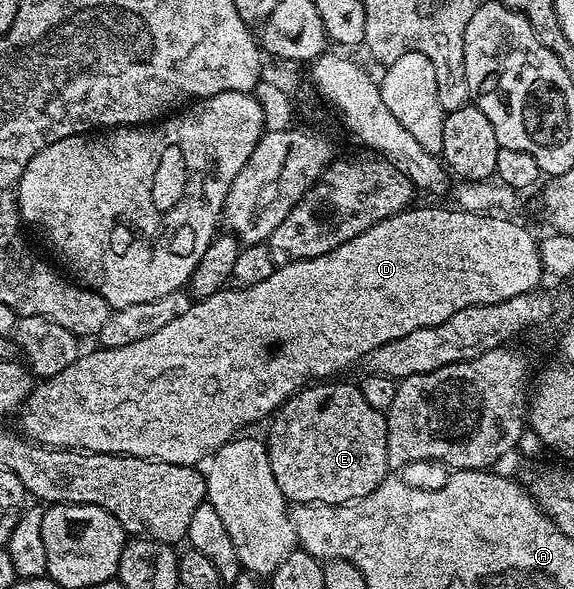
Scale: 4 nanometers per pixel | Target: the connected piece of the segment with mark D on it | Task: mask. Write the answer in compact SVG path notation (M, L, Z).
M421 206L410 208L408 210L400 210L395 216L391 216L387 220L379 220L379 224L375 224L371 228L367 228L367 232L359 232L359 236L355 236L355 240L347 240L347 244L339 244L339 248L335 248L331 252L327 252L323 256L315 256L314 258L304 258L301 262L292 262L286 266L278 266L271 272L271 276L267 276L267 280L262 280L260 284L255 284L251 288L243 288L238 290L236 288L226 288L215 292L211 296L194 301L184 310L183 313L175 320L171 320L171 324L166 324L165 327L159 328L159 332L154 332L153 335L147 336L143 340L135 340L135 344L123 344L123 348L111 348L110 350L104 348L96 348L90 354L82 353L75 360L75 364L71 364L71 368L63 368L63 372L59 372L59 376L54 378L47 378L38 381L34 385L33 391L25 399L20 411L21 429L20 433L28 438L34 444L42 446L57 446L60 450L83 450L90 454L126 454L128 458L149 458L153 462L166 462L167 464L183 464L184 466L197 466L204 463L218 448L223 444L230 442L232 438L238 433L240 426L245 426L248 422L257 422L260 418L268 419L270 415L280 408L283 403L293 397L298 390L302 389L306 384L312 383L314 380L329 380L337 374L340 370L345 370L348 366L353 366L360 363L371 352L375 352L375 348L383 348L383 344L391 344L391 340L399 340L399 336L407 336L407 332L415 332L415 328L431 328L435 324L443 324L451 316L455 316L455 312L459 312L463 308L471 308L479 304L495 304L503 300L511 300L511 296L519 296L520 294L532 294L538 289L537 286L543 281L543 271L540 264L540 252L538 250L538 239L532 238L523 227L517 222L512 222L514 219L509 216L502 216L499 218L492 218L489 214L472 214L466 210L459 210L450 208L444 210L441 206Z

